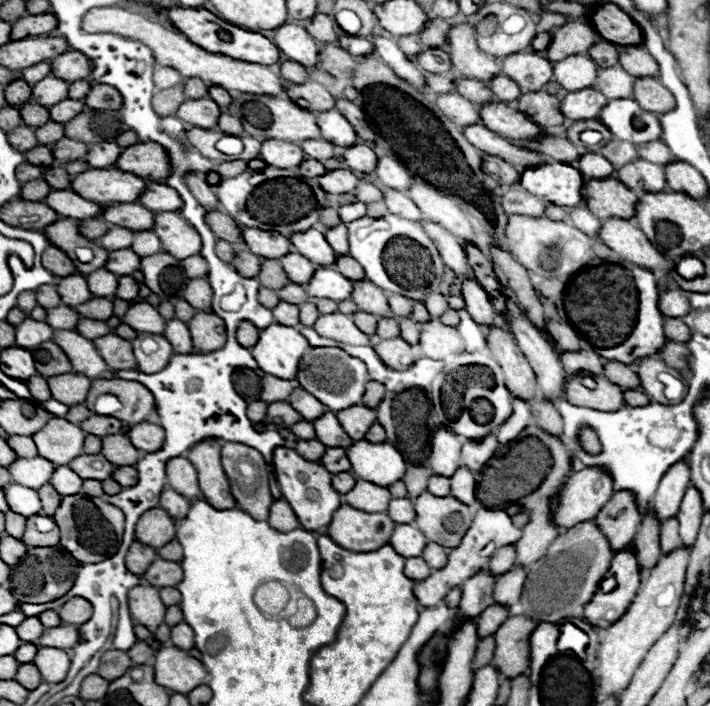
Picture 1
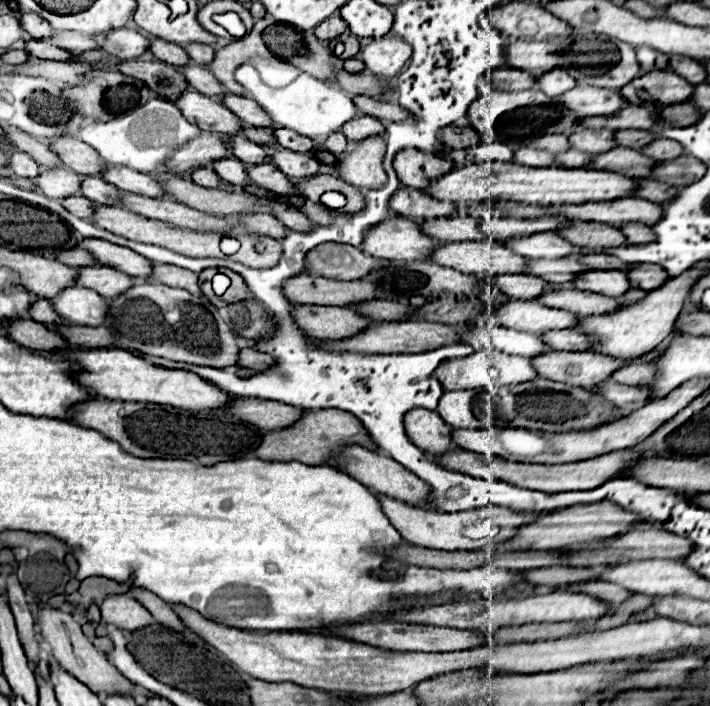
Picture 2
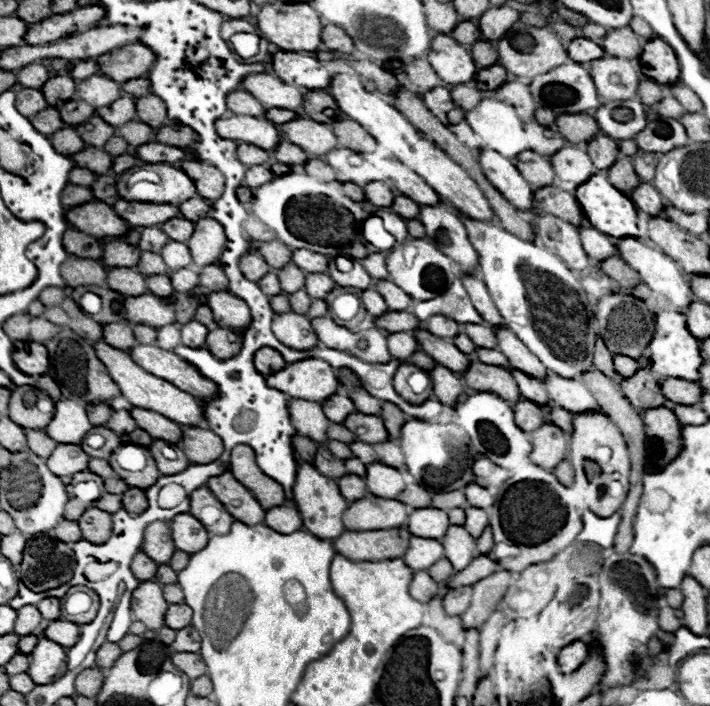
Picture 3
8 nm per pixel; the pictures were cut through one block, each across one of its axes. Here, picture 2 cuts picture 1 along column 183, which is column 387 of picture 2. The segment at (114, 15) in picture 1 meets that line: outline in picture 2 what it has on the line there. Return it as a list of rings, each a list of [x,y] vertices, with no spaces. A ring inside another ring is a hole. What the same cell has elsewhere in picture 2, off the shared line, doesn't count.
[[[382,36],[362,48],[362,62],[374,74],[396,76],[412,56],[412,46],[396,36]]]

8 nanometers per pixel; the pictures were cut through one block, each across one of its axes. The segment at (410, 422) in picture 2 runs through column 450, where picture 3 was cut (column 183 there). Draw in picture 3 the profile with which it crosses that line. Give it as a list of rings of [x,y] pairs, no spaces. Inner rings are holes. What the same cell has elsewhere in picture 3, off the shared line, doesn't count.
[[[184,426],[184,442],[182,442],[184,454],[188,454],[188,460],[194,464],[208,464],[224,452],[222,440],[208,428],[192,428]]]

